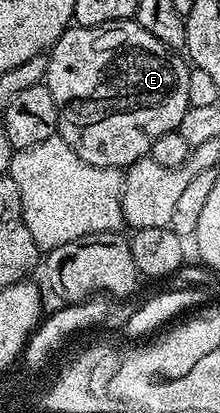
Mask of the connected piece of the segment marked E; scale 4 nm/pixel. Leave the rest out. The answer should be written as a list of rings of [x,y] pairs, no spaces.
[[[135,18],[119,19],[118,21],[110,21],[93,27],[69,26],[68,30],[52,44],[47,52],[48,72],[44,78],[44,83],[50,89],[50,97],[54,97],[54,105],[58,109],[58,125],[56,129],[60,138],[66,141],[66,145],[70,145],[70,149],[74,149],[74,153],[78,153],[78,157],[82,157],[82,161],[86,161],[95,167],[127,169],[134,161],[145,158],[151,152],[154,141],[158,141],[158,137],[179,128],[182,113],[186,113],[189,106],[190,67],[183,58],[180,60],[176,55],[179,54],[173,48],[162,45],[162,41],[158,41],[158,37],[154,37],[154,33],[142,29],[142,25],[137,23]]]

